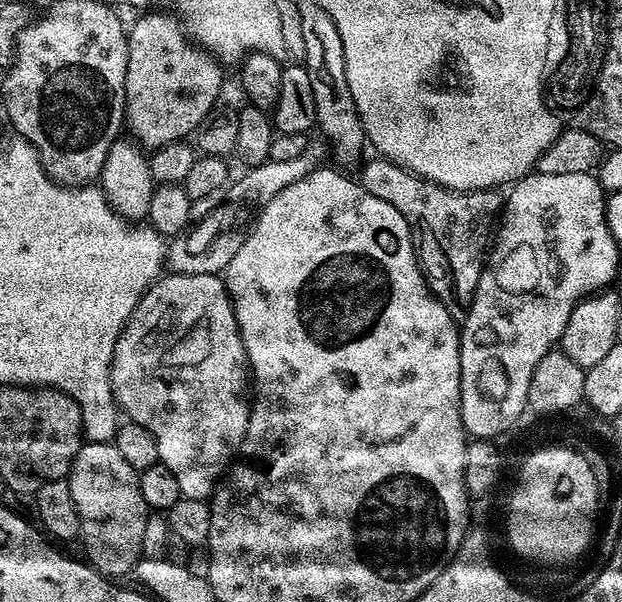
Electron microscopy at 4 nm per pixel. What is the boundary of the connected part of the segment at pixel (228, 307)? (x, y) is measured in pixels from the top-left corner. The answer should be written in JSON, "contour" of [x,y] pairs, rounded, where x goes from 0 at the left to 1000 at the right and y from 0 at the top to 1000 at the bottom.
{"contour":[[[280,453],[264,455],[251,463],[227,493],[220,513],[207,527],[207,533],[188,566],[178,601],[178,645],[185,668],[191,671],[193,684],[209,701],[233,706],[233,713],[240,713],[240,719],[246,719],[246,733],[252,733],[256,767],[268,774],[272,786],[278,786],[278,792],[285,792],[289,824],[296,829],[338,831],[339,817],[346,814],[346,804],[359,794],[365,777],[384,754],[384,743],[391,738],[404,684],[397,588],[391,578],[387,553],[381,547],[381,527],[365,485],[363,468],[349,457],[285,457]]]}

